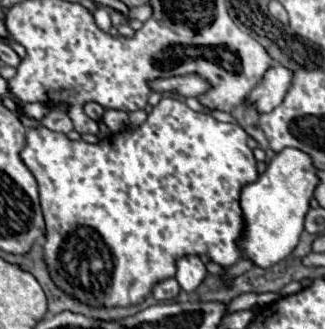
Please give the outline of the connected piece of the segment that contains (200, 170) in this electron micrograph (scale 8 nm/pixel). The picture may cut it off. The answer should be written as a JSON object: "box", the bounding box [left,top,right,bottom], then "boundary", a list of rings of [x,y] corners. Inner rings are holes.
{"box":[19,97,257,307],"boundary":[[[163,97],[153,111],[149,113],[147,121],[133,129],[125,131],[125,135],[115,135],[111,139],[103,139],[101,143],[85,143],[85,141],[71,141],[67,135],[49,131],[43,125],[37,125],[37,129],[29,129],[25,135],[25,149],[19,153],[21,161],[27,165],[27,169],[33,173],[33,177],[39,183],[39,195],[41,195],[41,209],[47,223],[47,241],[45,241],[45,259],[51,271],[51,277],[63,291],[75,295],[79,301],[91,303],[91,305],[105,305],[105,307],[127,307],[131,303],[141,303],[145,295],[151,293],[151,287],[159,279],[167,279],[175,275],[175,259],[179,255],[206,255],[213,263],[221,267],[231,267],[241,259],[241,251],[237,247],[237,239],[243,233],[243,217],[239,207],[239,193],[245,185],[257,181],[257,161],[253,157],[253,151],[247,147],[247,133],[243,127],[233,123],[221,123],[209,113],[197,113],[189,109],[183,101],[173,97]]]}

